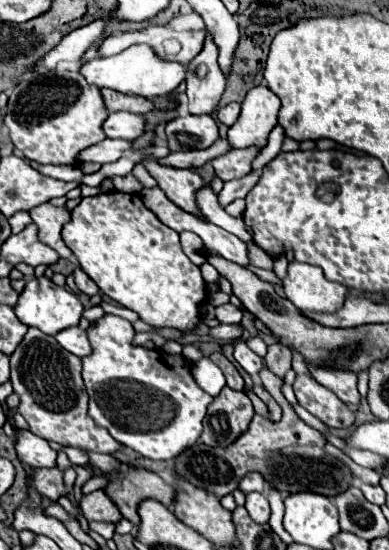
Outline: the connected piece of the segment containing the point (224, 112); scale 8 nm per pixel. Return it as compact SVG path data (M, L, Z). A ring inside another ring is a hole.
M230 103L230 105L218 109L218 121L224 123L226 127L232 127L234 121L238 119L238 115L240 115L240 105L238 103Z

